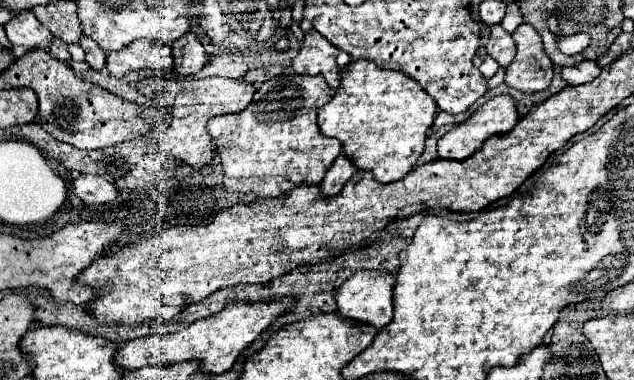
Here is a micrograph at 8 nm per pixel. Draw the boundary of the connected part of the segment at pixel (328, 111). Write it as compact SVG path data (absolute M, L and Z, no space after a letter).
M355 60L341 72L341 86L335 96L317 110L317 124L323 136L337 138L343 144L343 154L359 168L375 174L377 182L395 182L413 170L417 158L423 152L427 130L437 116L435 100L409 76L395 70L381 70L369 60Z

